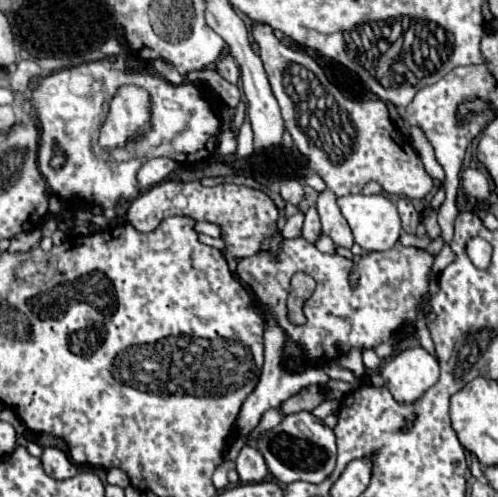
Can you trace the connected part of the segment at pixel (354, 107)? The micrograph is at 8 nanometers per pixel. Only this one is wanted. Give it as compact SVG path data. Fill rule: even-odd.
M266 24L254 26L254 40L260 46L264 70L270 78L272 92L280 104L286 130L294 140L294 147L306 158L306 168L318 172L326 182L326 190L318 194L316 209L322 220L322 232L330 236L336 246L352 248L354 244L350 226L336 204L340 196L362 192L364 184L370 180L376 180L386 194L398 194L410 200L424 198L432 190L432 178L424 170L420 156L416 154L412 144L404 140L404 136L396 130L382 100L348 100L326 78L322 66L318 66L318 62L310 54L284 46ZM290 64L300 64L312 70L318 78L284 78L284 72Z

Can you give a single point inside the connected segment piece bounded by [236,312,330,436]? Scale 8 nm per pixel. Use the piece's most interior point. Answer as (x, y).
(275, 385)

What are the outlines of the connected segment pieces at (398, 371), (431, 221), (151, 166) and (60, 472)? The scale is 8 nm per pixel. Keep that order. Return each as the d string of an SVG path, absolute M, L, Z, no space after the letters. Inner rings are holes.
M422 346L408 348L382 364L382 378L398 404L410 404L438 380L438 360Z
M428 205L424 208L423 214L427 236L433 241L441 234L441 230L437 222L437 211L430 210Z
M154 158L154 160L148 160L140 168L140 172L138 172L138 182L140 182L142 190L148 190L148 188L164 182L174 168L176 168L176 164L170 158Z
M46 448L42 454L42 466L44 472L56 480L66 480L78 474L78 466L68 458L66 452L58 448Z

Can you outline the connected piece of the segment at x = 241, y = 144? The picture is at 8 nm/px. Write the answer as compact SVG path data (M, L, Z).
M244 122L244 126L240 128L240 136L238 136L238 154L252 154L254 146L252 146L252 128L248 122Z

